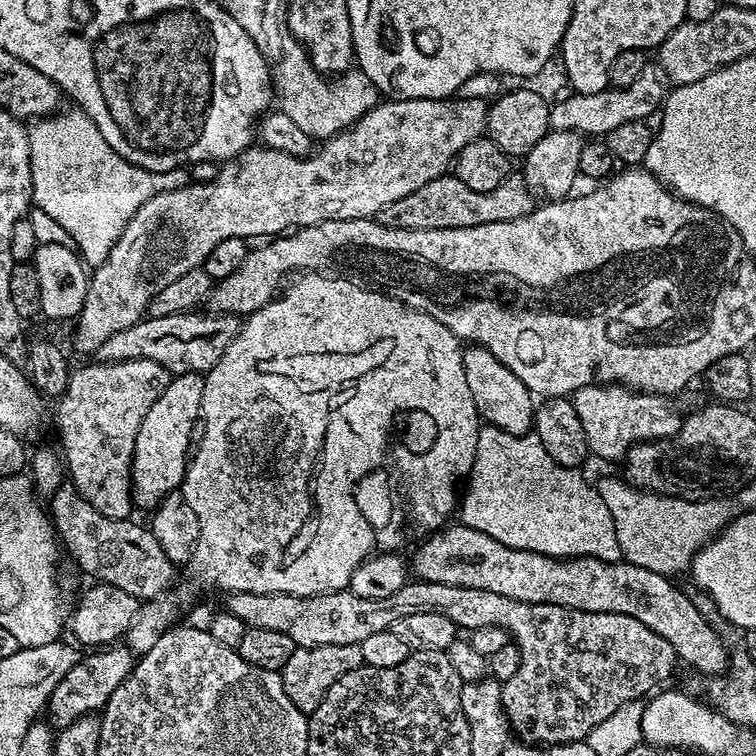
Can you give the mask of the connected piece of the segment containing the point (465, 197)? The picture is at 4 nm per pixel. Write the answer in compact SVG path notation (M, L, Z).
M445 174L426 182L426 186L418 186L414 194L406 194L406 198L390 202L390 206L382 206L378 219L387 228L429 232L486 226L486 222L510 222L514 218L522 218L533 207L534 196L525 184L523 175L510 174L502 182L502 186L489 192L479 192L470 190L470 186L465 186L463 182L458 182L454 174Z

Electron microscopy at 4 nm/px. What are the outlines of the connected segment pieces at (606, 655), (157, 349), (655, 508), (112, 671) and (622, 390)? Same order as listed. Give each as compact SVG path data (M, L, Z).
M409 579L402 590L394 590L390 598L358 598L351 590L323 592L317 596L287 596L276 594L243 593L242 602L248 613L242 618L245 628L278 630L295 642L297 648L310 646L346 646L362 644L370 634L392 629L394 622L410 614L442 614L453 618L452 608L480 608L485 621L501 624L521 652L521 665L512 678L501 683L500 701L508 725L519 739L533 746L549 744L575 744L587 741L596 724L605 722L620 706L628 702L643 701L678 665L674 646L638 622L638 618L609 612L587 612L553 604L531 604L490 594L490 590L474 590L462 586L446 586L442 582Z
M199 311L179 312L169 316L148 316L140 320L134 326L128 326L126 330L120 330L111 338L106 338L94 353L95 359L101 364L113 364L114 362L126 362L127 360L149 360L158 362L168 372L181 376L187 372L198 372L201 374L208 373L226 354L226 346L234 342L234 338L240 332L242 323L241 317L230 316L227 314L207 314L208 316L199 316Z
M616 476L602 477L595 481L594 487L610 509L610 518L614 518L620 555L629 564L654 570L666 577L671 577L679 568L687 569L692 557L724 531L734 515L734 509L724 498L662 496L659 492L634 488Z
M108 646L103 650L89 652L92 652L89 656L88 653L81 655L74 670L70 670L70 674L66 674L66 678L62 678L58 686L54 686L52 696L48 699L46 712L52 715L51 723L57 729L70 727L89 710L103 709L108 703L110 694L114 694L114 690L118 690L118 686L122 686L122 682L132 672L134 656L127 647Z
M591 384L582 386L573 392L571 397L574 410L578 410L578 419L582 421L582 430L586 430L588 451L600 460L623 461L629 450L645 440L668 440L678 434L682 423L681 413L676 413L673 401L666 396L658 396L655 392L637 392L635 388L625 388L623 384Z

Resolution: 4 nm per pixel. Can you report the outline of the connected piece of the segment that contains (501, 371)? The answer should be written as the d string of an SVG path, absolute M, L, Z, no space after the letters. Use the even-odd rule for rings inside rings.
M479 346L464 348L464 369L470 394L474 394L474 406L485 425L519 436L527 436L533 431L534 396L522 382L522 378L514 374L514 370L502 366L502 362L498 362L498 358L490 354L490 350Z

